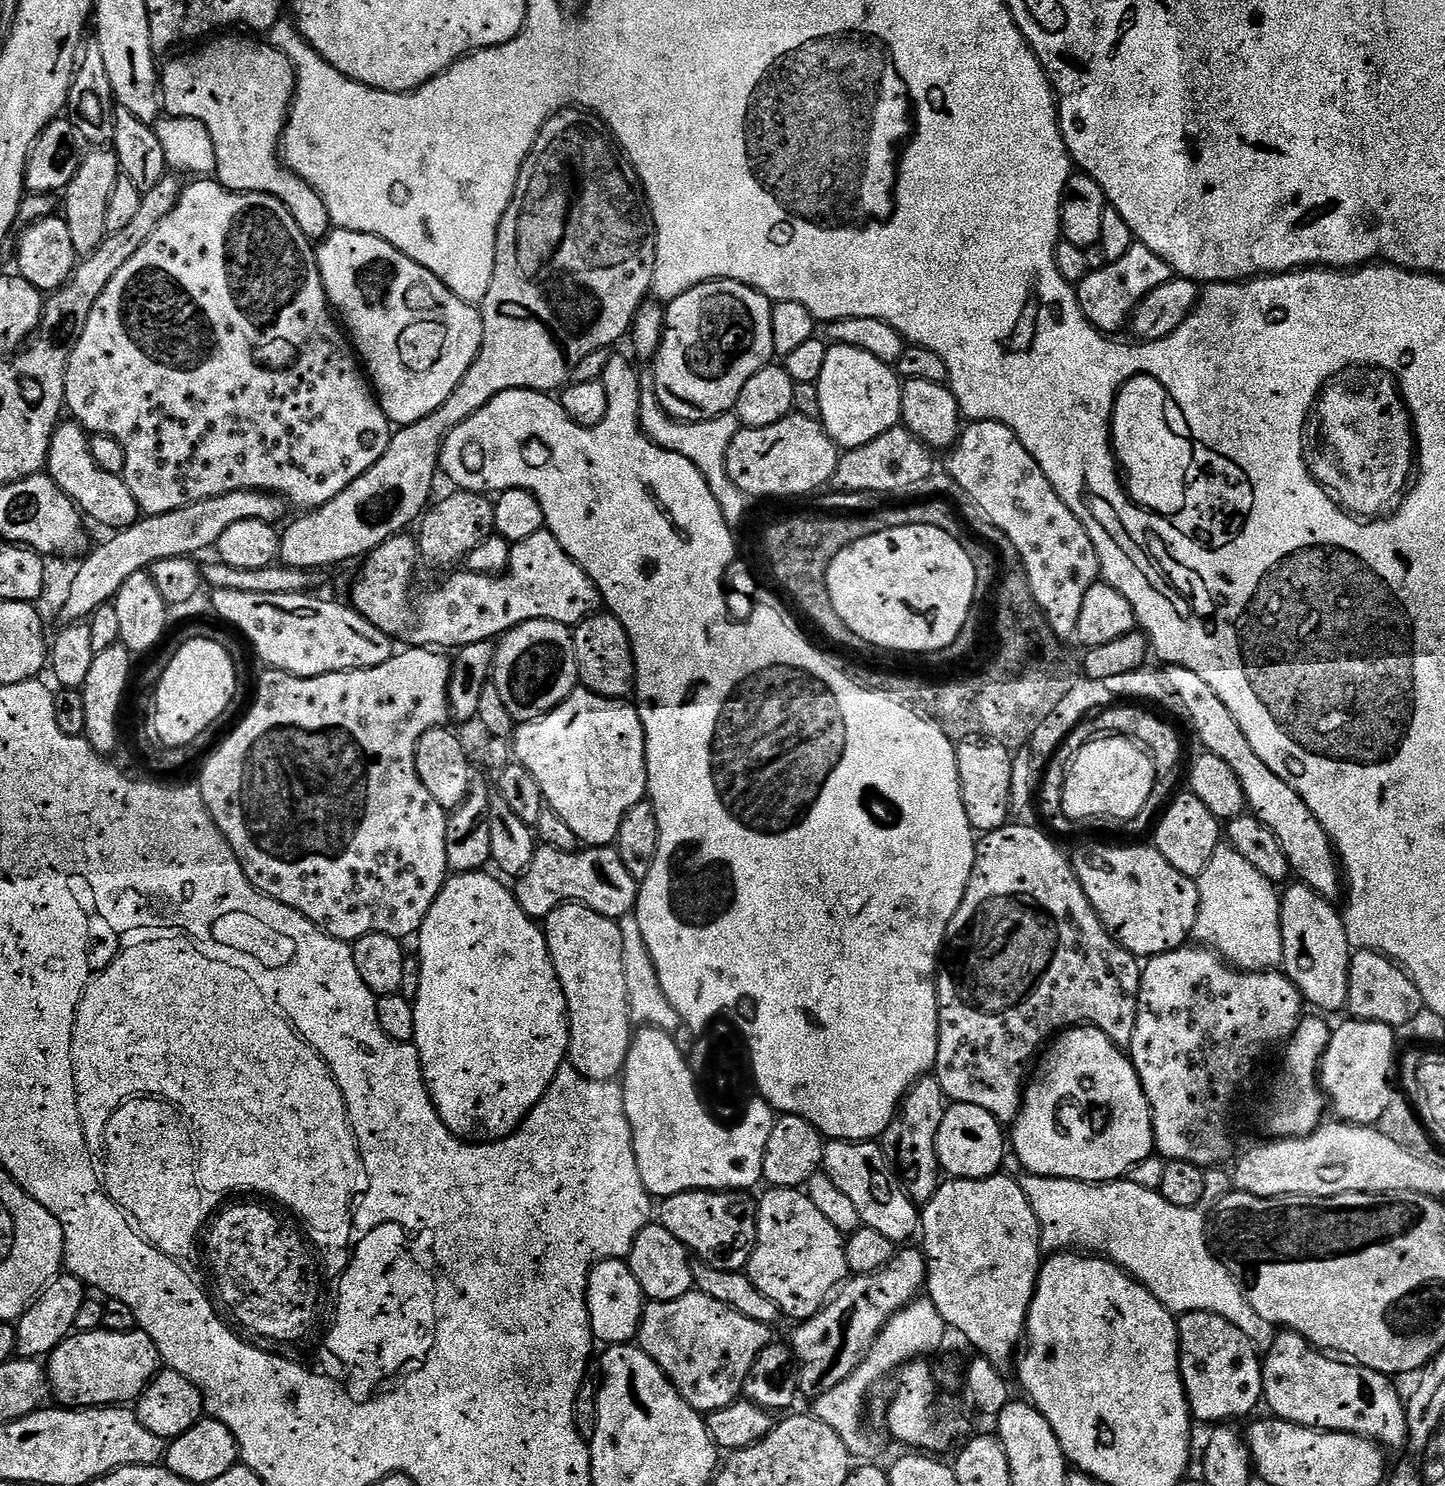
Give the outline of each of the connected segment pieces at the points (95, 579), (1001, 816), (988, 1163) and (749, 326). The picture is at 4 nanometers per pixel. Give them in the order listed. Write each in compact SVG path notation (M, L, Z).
M251 488L215 496L213 500L203 500L182 510L170 510L170 514L144 516L129 528L113 531L109 535L112 537L105 544L100 544L97 548L95 545L79 561L80 569L68 588L68 597L64 600L60 616L64 622L87 621L94 610L98 610L98 606L115 601L126 578L134 578L134 574L151 569L152 564L162 562L162 558L195 557L196 552L204 552L207 548L208 551L215 549L218 538L222 538L223 532L237 522L261 520L273 526L279 525L279 520L284 516L284 508L286 509L284 497Z
M964 742L957 747L956 765L960 775L960 793L977 833L993 832L1009 823L1011 806L1011 772L1013 753L995 742Z
M953 1103L945 1107L942 1126L938 1126L938 1138L936 1139L936 1156L940 1159L941 1169L949 1177L958 1180L984 1180L987 1176L997 1175L1004 1164L1004 1148L1006 1152L1006 1132L1002 1129L1001 1121L994 1118L982 1106L970 1106L969 1104Z
M707 280L705 284L694 286L686 290L678 298L667 301L664 313L664 337L660 339L660 349L654 357L654 371L656 374L656 389L658 390L658 402L675 420L712 420L715 416L731 413L738 402L738 394L746 387L746 382L758 374L758 370L769 367L774 360L774 326L772 325L773 301L763 296L758 290L754 290L745 284L739 284L737 280Z

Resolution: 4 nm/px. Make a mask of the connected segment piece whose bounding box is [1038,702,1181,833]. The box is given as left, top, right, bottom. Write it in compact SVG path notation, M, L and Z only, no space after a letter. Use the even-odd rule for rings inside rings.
M1128 702L1124 704L1125 708L1113 706L1099 714L1079 724L1067 738L1064 739L1059 750L1052 756L1051 762L1047 768L1043 769L1044 785L1038 788L1038 804L1040 800L1040 812L1044 815L1044 820L1049 824L1047 827L1053 833L1068 832L1074 828L1073 821L1065 816L1062 810L1062 794L1066 786L1066 778L1078 750L1086 746L1091 740L1099 740L1102 736L1126 736L1130 740L1135 740L1145 752L1152 758L1152 764L1156 768L1157 777L1164 776L1170 771L1181 767L1180 764L1180 736L1176 733L1176 728L1172 724L1167 724L1160 716L1155 716L1152 712L1147 712L1147 707L1137 706L1135 703Z

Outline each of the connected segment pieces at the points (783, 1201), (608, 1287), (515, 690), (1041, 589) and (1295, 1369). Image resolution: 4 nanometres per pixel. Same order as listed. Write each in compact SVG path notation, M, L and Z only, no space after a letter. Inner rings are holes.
M769 1187L768 1193L764 1197L759 1197L756 1206L756 1242L752 1246L752 1257L748 1260L746 1275L752 1279L754 1286L758 1286L758 1290L762 1290L762 1294L766 1294L766 1298L770 1298L770 1302L774 1302L774 1306L780 1309L785 1317L789 1316L792 1322L803 1322L810 1319L814 1314L818 1314L820 1309L828 1303L830 1297L839 1289L845 1280L849 1279L848 1263L846 1262L846 1243L845 1233L834 1230L832 1223L822 1215L822 1213L814 1207L814 1202L810 1202L807 1191L799 1188L774 1188Z
M607 1260L595 1264L588 1275L588 1313L592 1335L601 1345L631 1344L639 1337L646 1297L638 1278L624 1260Z
M531 620L510 629L496 644L496 662L491 679L513 721L537 720L553 712L578 687L573 629L549 620Z
M971 421L961 431L950 455L952 457L948 460L947 475L951 476L955 484L962 486L962 490L966 490L966 494L970 494L974 502L978 502L982 514L990 518L990 522L998 526L998 530L1002 530L1002 534L1006 534L1010 542L1014 542L1014 550L1018 550L1020 561L1024 564L1030 590L1056 637L1075 637L1078 614L1082 614L1082 598L1086 598L1086 590L1090 590L1090 586L1094 586L1101 579L1100 559L1082 522L1078 522L1070 506L1066 506L1066 502L1058 498L1054 486L1050 486L1046 474L1042 474L1038 462L1028 453L1026 446L1022 446L1014 430L1007 428L1002 422Z
M1281 1331L1274 1342L1263 1353L1262 1367L1264 1369L1263 1403L1273 1417L1297 1424L1303 1428L1314 1428L1318 1432L1345 1432L1355 1436L1365 1436L1375 1440L1385 1449L1403 1449L1408 1442L1408 1427L1406 1426L1405 1397L1395 1388L1393 1377L1383 1376L1369 1368L1361 1368L1355 1362L1337 1358L1321 1349L1312 1347L1306 1338L1297 1332Z

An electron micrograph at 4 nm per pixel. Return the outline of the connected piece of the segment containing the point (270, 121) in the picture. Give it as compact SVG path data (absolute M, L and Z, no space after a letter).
M224 34L216 39L208 42L213 44L205 43L200 46L205 48L200 48L189 56L180 56L177 60L170 61L165 68L163 65L160 72L163 111L168 116L203 122L216 151L214 176L223 188L229 188L232 192L261 192L278 198L284 203L286 210L290 210L302 234L306 234L313 242L319 241L334 228L330 214L326 210L326 202L322 202L319 194L302 177L294 175L286 167L280 153L284 127L288 125L292 102L296 99L296 71L290 58L286 58L286 54L279 52L273 44L259 44L256 41L259 39L249 38L244 34Z

